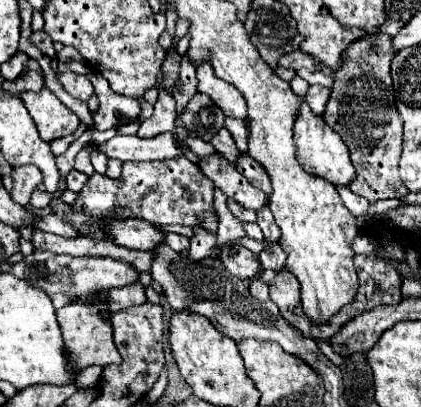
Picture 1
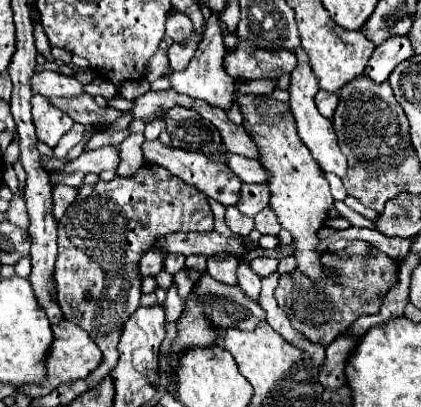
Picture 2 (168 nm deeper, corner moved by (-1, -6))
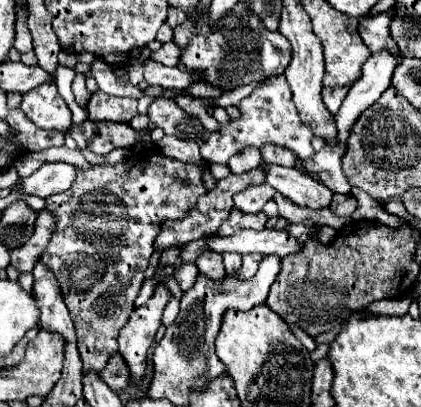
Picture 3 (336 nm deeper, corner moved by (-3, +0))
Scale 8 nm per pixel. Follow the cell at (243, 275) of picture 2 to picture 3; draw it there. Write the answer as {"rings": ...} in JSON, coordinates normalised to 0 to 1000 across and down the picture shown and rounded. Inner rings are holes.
{"rings":[[[534,619],[534,624],[530,624],[530,649],[534,649],[539,673],[558,673],[558,668],[572,658],[572,624]]]}

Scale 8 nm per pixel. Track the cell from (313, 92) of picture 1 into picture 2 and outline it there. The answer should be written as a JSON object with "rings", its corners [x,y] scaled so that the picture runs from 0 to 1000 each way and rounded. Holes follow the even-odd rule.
{"rings":[[[758,221],[753,236],[748,236],[748,256],[753,256],[753,270],[772,285],[772,290],[791,290],[791,275],[796,275],[796,260],[800,260],[800,231],[781,231],[772,221]]]}

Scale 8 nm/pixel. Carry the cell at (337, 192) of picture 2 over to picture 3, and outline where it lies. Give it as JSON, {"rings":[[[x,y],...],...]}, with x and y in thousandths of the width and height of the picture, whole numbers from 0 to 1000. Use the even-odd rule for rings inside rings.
{"rings":[[[677,182],[644,187],[644,197],[620,201],[587,241],[577,241],[563,256],[572,285],[544,290],[539,305],[520,305],[520,319],[496,324],[482,319],[482,334],[468,339],[468,354],[477,364],[477,383],[492,398],[515,398],[515,403],[539,403],[549,383],[572,373],[582,359],[610,359],[620,364],[625,354],[648,354],[648,359],[672,359],[710,378],[715,393],[743,383],[743,359],[739,344],[748,329],[729,305],[715,300],[710,275],[691,246],[691,221],[677,197]]]}

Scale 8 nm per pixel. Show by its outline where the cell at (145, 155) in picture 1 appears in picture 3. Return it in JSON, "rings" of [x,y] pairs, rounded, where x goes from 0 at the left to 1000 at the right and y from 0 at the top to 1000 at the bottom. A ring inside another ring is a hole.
{"rings":[[[150,398],[102,403],[74,432],[45,437],[36,457],[45,457],[55,477],[112,486],[121,477],[140,477],[140,472],[154,472],[159,462],[169,462],[169,452],[178,442],[178,423],[183,423],[183,413],[169,403],[150,403]]]}

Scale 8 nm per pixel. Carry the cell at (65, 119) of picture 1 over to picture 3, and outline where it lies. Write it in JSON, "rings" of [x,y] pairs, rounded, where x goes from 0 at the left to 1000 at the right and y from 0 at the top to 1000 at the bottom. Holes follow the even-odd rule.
{"rings":[[[131,201],[97,206],[93,216],[55,231],[50,270],[78,305],[107,319],[159,324],[169,310],[169,270],[140,236]]]}

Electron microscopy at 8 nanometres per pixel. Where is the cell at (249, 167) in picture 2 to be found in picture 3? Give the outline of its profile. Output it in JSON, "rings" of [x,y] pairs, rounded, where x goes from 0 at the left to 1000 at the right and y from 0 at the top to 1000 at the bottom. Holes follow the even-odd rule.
{"rings":[[[625,403],[620,413],[629,413],[634,423],[634,452],[696,491],[705,506],[762,516],[786,501],[791,472],[767,462],[767,452],[748,447],[739,432],[715,428],[705,413],[677,413],[653,403]]]}

